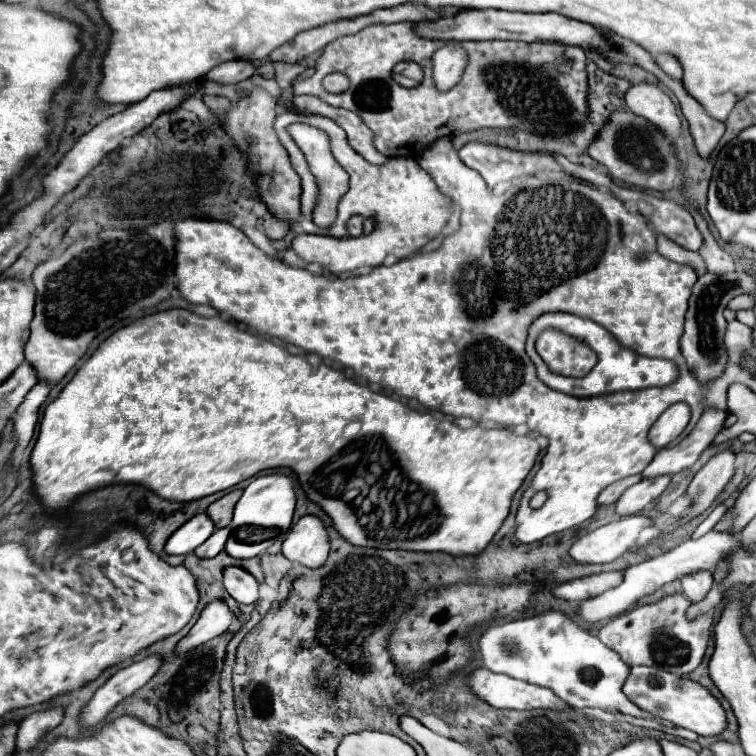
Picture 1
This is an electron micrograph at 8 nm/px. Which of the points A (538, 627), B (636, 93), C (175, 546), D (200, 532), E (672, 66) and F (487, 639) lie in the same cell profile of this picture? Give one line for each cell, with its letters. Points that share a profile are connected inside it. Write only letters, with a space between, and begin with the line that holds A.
A F
B
C D
E

